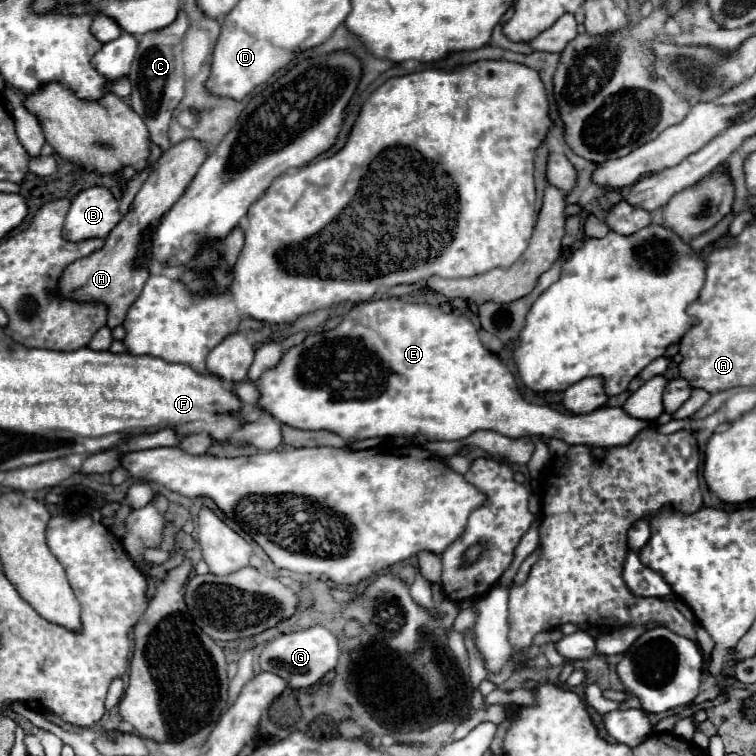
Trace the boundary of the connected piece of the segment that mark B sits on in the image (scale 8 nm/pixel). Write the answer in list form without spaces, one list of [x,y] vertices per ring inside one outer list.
[[[90,187],[72,201],[64,223],[64,237],[74,243],[108,237],[108,231],[112,231],[120,219],[122,215],[114,195],[106,187]]]

